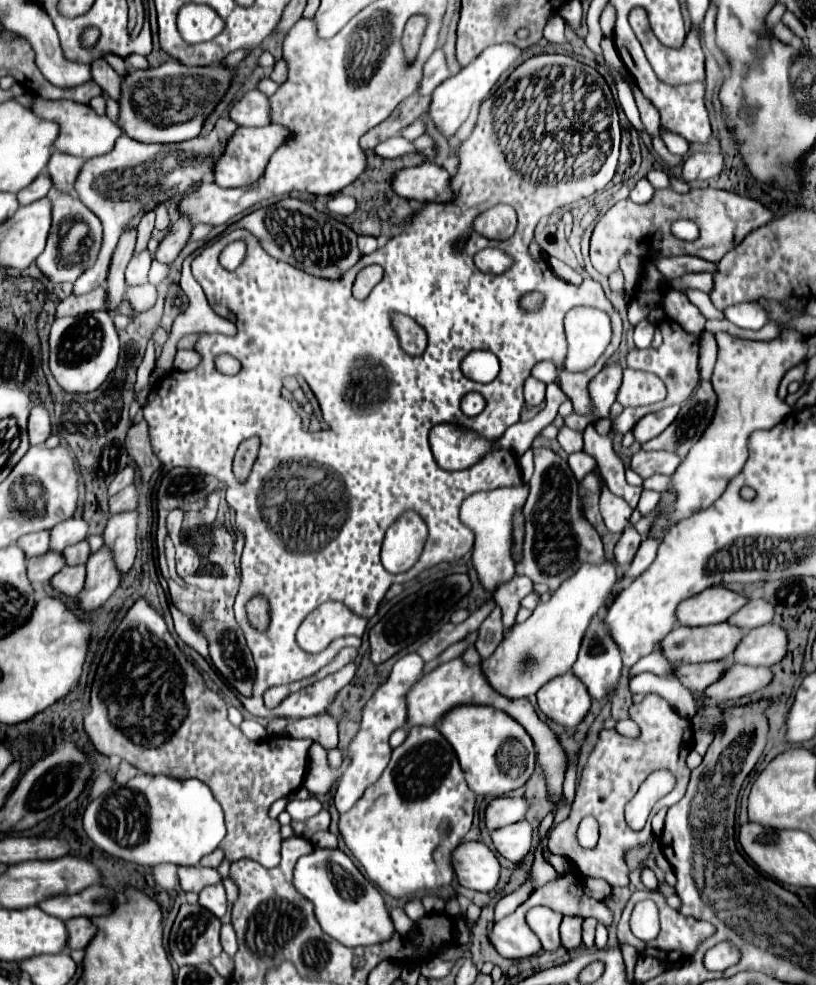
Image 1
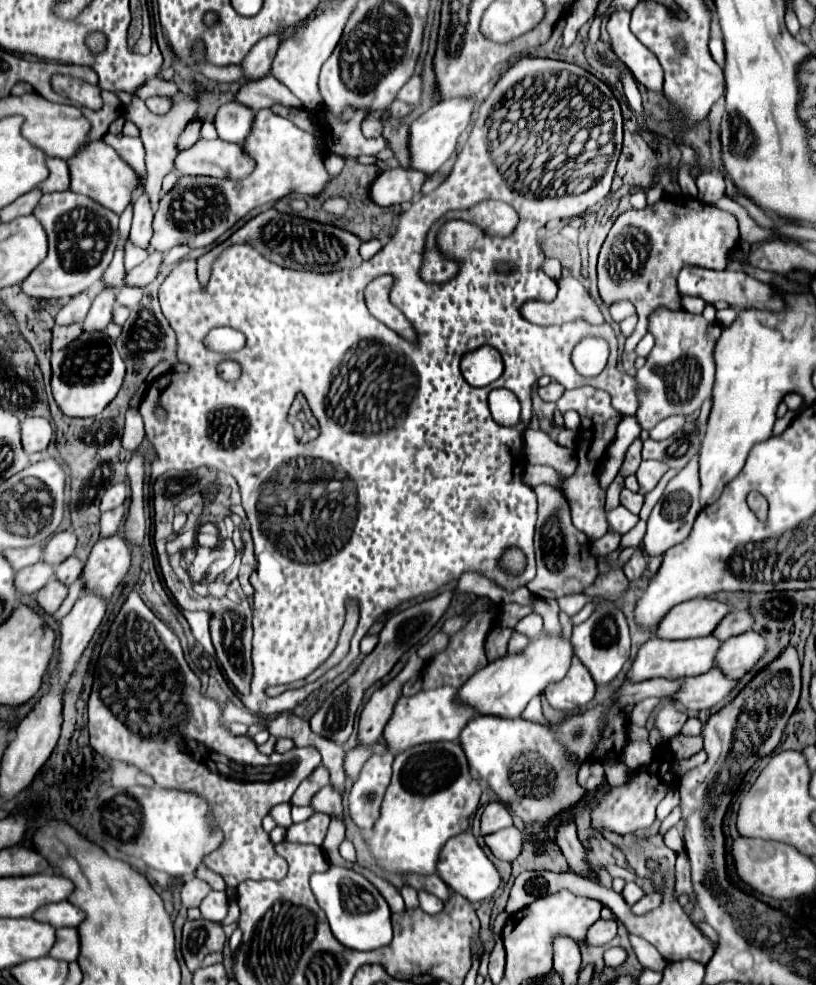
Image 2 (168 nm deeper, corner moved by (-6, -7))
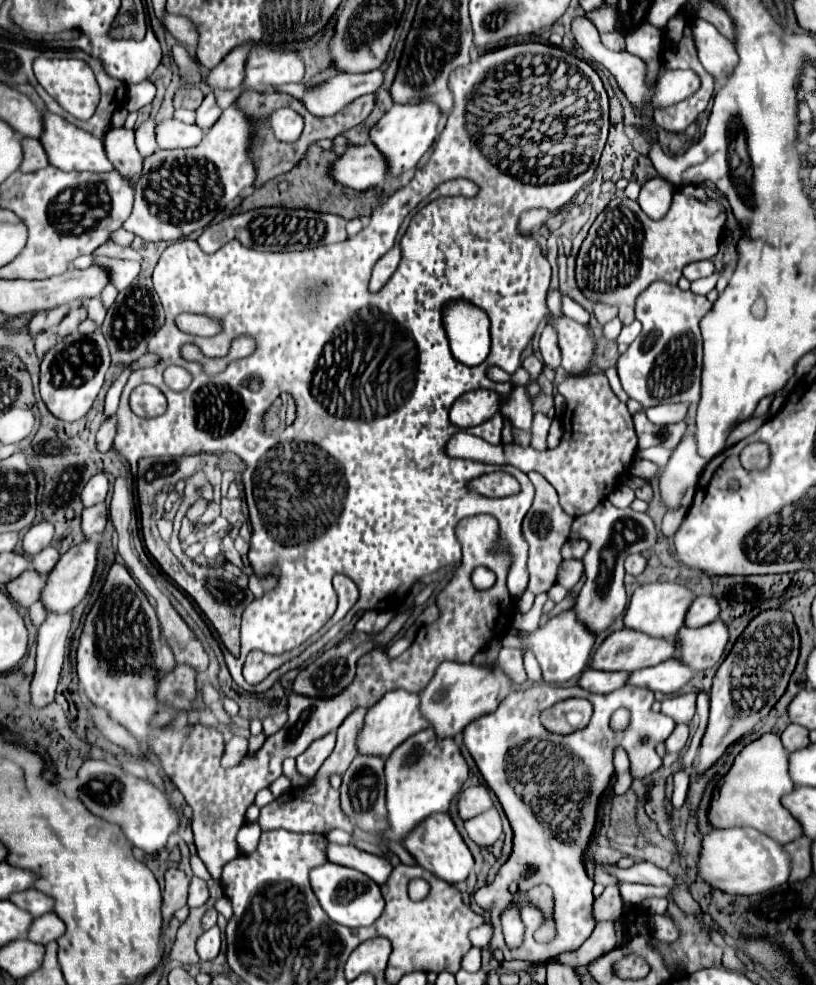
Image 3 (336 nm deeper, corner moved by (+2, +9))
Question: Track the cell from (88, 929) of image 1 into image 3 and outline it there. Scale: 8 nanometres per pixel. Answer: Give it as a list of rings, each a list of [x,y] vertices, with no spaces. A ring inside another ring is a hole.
[[[49,912],[45,916],[39,916],[29,930],[29,940],[37,944],[49,944],[65,934],[65,924],[61,918],[57,918],[55,912]]]

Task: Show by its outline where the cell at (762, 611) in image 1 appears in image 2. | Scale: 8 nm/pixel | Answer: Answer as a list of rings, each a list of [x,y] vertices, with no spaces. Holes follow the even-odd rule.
[[[733,610],[733,612],[729,612],[729,614],[717,624],[717,628],[713,630],[713,636],[715,636],[719,642],[723,642],[723,640],[727,640],[727,638],[731,638],[731,636],[737,636],[737,634],[741,634],[741,632],[751,630],[751,622],[753,622],[753,618],[749,616],[747,610]]]

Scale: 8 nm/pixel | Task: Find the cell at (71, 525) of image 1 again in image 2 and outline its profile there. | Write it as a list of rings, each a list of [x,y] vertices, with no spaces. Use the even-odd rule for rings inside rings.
[[[65,530],[65,532],[53,534],[47,544],[49,546],[45,546],[45,550],[43,550],[43,560],[51,566],[57,566],[73,554],[73,550],[77,546],[77,538],[73,536],[73,532]]]

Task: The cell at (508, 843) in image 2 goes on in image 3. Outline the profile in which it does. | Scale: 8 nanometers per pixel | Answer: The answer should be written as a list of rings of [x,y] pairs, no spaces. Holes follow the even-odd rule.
[[[491,808],[489,812],[483,812],[481,816],[475,816],[475,818],[467,820],[465,828],[467,828],[471,840],[477,842],[481,848],[493,846],[499,840],[499,836],[503,834],[501,816],[495,808]]]

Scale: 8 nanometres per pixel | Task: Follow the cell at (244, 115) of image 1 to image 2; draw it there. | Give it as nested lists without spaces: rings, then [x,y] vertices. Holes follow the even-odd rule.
[[[229,102],[217,110],[213,124],[221,140],[241,144],[241,140],[245,140],[245,136],[249,134],[253,116],[255,116],[253,110],[249,110],[247,106]]]

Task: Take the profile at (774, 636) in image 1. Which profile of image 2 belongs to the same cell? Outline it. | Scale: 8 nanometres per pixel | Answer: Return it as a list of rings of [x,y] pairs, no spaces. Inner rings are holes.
[[[749,630],[725,640],[717,650],[715,664],[727,678],[737,680],[745,672],[753,670],[763,654],[765,654],[765,640],[761,640],[757,632]]]

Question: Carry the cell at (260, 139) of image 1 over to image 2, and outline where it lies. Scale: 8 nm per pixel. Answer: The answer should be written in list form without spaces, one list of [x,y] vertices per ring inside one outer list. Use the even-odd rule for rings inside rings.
[[[197,140],[175,158],[175,170],[189,176],[241,178],[253,170],[253,160],[241,152],[241,144],[223,140]]]

